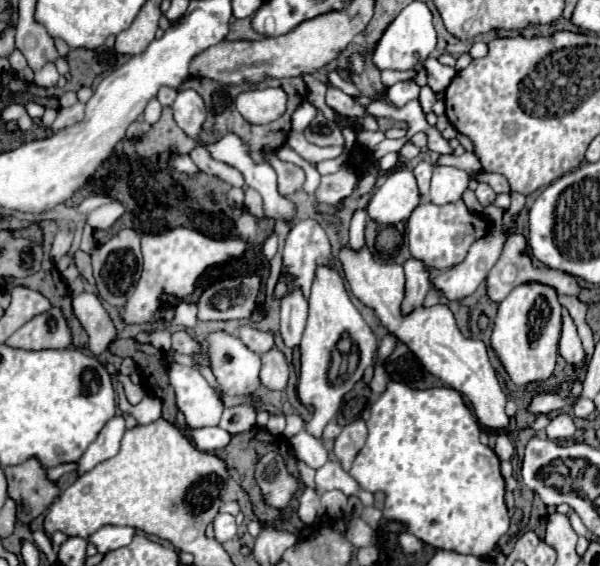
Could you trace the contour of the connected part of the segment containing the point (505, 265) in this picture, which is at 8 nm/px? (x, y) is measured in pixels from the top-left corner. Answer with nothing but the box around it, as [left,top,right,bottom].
[485,192,581,302]

